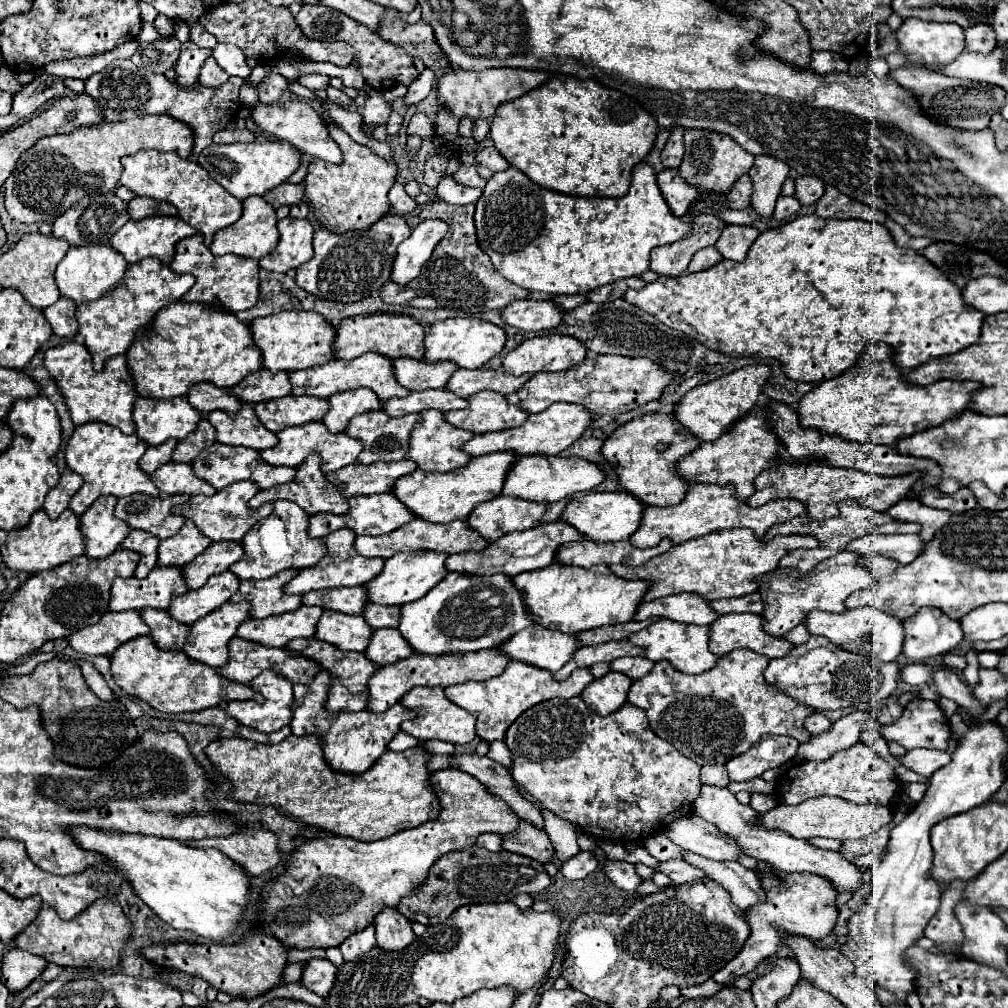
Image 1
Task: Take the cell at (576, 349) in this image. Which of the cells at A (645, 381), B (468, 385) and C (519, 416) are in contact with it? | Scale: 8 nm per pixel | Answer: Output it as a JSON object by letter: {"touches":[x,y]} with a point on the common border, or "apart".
{"A":{"touches":[563,369]},"B":{"touches":[515,375]},"C":"apart"}

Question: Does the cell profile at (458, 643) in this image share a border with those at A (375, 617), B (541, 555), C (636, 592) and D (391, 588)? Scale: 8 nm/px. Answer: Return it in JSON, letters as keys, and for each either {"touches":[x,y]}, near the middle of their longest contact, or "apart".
{"A":{"touches":[399,617]},"B":{"touches":[480,575]},"C":{"touches":[523,599]},"D":{"touches":[427,591]}}

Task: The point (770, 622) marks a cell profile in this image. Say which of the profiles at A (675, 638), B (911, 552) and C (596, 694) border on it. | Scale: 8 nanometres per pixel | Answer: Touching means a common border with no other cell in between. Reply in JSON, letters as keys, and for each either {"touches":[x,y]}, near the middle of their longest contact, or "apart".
{"A":"apart","B":{"touches":[853,551]},"C":"apart"}

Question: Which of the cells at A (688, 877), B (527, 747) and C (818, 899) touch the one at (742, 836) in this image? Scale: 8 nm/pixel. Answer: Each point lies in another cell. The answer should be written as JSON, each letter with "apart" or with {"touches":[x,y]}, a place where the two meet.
{"A":"apart","B":{"touches":[696,798]},"C":{"touches":[800,873]}}

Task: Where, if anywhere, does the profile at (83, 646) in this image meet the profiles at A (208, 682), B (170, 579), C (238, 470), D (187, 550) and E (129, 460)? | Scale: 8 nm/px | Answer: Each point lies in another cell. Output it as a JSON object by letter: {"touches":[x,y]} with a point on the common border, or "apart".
{"A":{"touches":[127,641]},"B":{"touches":[124,610]},"C":"apart","D":"apart","E":"apart"}

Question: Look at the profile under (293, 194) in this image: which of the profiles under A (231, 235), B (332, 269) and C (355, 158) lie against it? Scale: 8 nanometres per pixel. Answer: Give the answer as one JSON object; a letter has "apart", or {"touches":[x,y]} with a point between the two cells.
{"A":{"touches":[268,202]},"B":"apart","C":{"touches":[304,190]}}

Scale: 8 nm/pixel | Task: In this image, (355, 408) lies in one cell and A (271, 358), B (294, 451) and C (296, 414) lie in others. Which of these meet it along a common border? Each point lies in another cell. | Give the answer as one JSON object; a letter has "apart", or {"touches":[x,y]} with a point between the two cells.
{"A":"apart","B":{"touches":[331,431]},"C":{"touches":[328,410]}}

